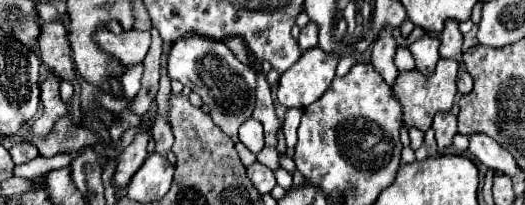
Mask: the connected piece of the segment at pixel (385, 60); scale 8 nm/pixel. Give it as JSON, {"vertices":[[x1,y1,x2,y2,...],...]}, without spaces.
{"vertices":[[391,25,383,27,379,31,373,47,371,47,371,65,385,79,387,85,391,81,395,81,395,77,399,73,395,63,393,63,393,57,395,57,395,51,397,51,397,43,395,43,391,31,393,31]]}

